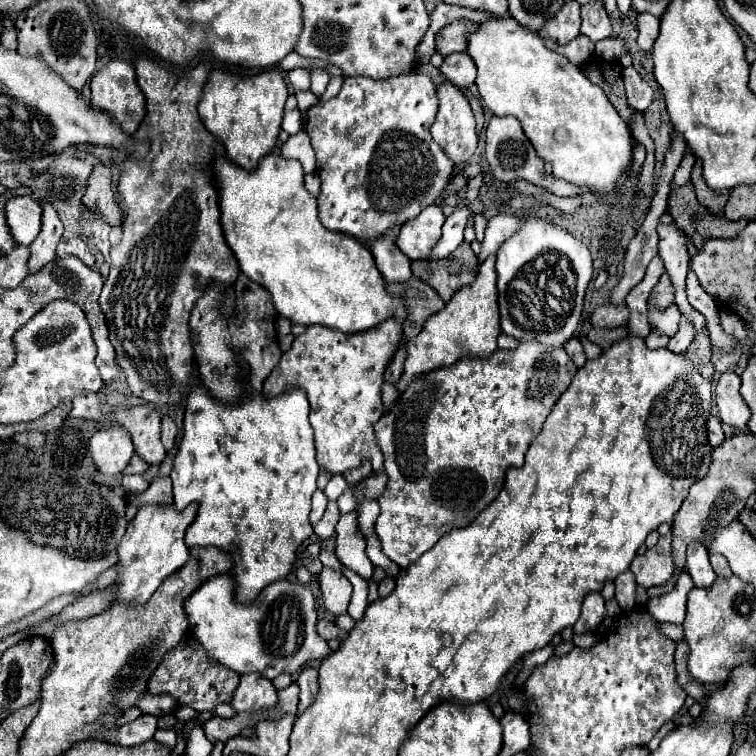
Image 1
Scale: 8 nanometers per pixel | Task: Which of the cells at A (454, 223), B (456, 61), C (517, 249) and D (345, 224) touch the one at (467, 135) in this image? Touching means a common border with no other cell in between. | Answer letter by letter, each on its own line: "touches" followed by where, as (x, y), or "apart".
A: apart
B: touches (453, 83)
C: apart
D: touches (432, 124)

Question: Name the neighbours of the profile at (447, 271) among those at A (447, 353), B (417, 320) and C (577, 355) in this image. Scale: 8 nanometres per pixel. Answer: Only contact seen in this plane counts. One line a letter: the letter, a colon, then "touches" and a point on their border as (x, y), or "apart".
A: touches (467, 285)
B: touches (431, 286)
C: apart

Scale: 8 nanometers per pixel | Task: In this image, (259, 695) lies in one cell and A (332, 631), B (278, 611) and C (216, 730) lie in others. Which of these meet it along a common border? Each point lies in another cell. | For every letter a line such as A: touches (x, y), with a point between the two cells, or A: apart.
A: apart
B: touches (258, 673)
C: touches (245, 711)

